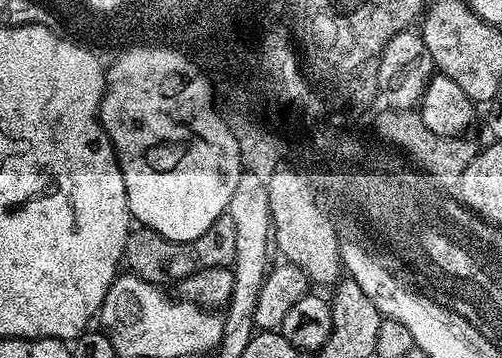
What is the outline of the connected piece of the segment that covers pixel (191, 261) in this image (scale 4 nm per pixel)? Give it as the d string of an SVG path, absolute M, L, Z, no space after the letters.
M226 213L219 216L215 225L207 229L207 233L195 237L195 241L171 241L149 227L134 226L127 237L123 263L130 272L141 277L143 281L156 285L164 285L163 283L176 285L182 279L191 277L203 269L232 268L235 257L235 221Z

